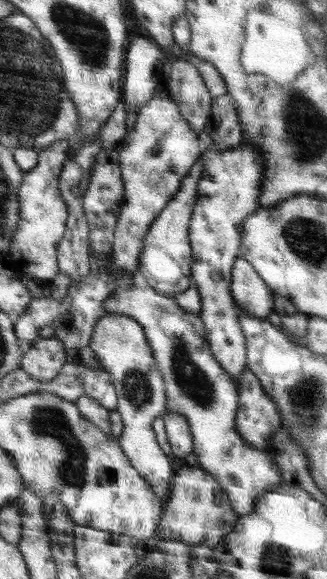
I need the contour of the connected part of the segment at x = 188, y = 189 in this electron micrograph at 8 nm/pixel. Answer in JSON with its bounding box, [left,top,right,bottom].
[142,162,204,297]

